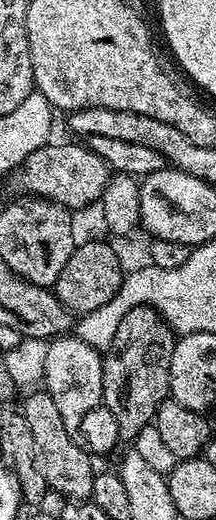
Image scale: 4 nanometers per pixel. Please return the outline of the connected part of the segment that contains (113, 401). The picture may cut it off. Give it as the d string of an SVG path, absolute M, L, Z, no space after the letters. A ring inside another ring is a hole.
M137 305L119 322L115 336L112 337L111 344L102 357L104 364L102 403L113 413L122 443L136 441L139 432L156 417L159 404L165 402L170 395L171 358L176 341L177 336L166 324L165 319L150 306Z

